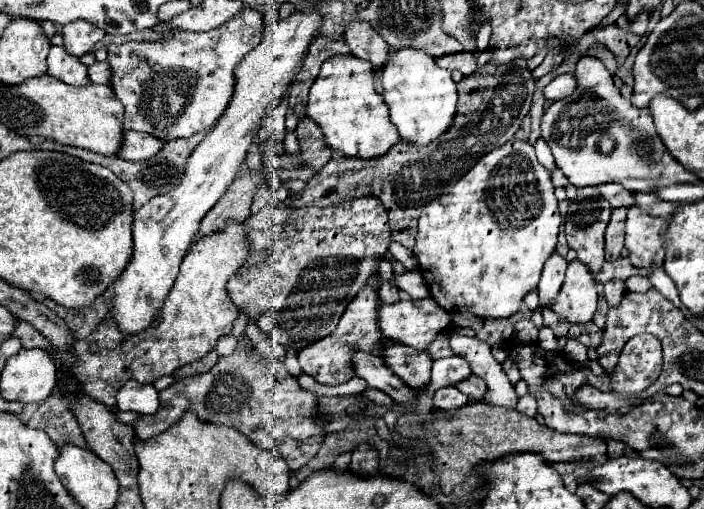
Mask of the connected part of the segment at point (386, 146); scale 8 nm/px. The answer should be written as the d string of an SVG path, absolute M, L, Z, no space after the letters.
M332 57L320 69L318 79L310 89L308 117L322 129L324 141L342 157L376 159L386 155L398 141L396 127L390 123L388 105L374 89L374 67L358 57Z

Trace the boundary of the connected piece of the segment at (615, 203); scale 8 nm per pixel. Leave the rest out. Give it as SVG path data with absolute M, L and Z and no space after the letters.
M624 189L624 193L620 193L620 195L616 195L616 197L608 197L608 201L610 201L612 207L632 207L632 205L634 205L632 193L626 191L626 189Z

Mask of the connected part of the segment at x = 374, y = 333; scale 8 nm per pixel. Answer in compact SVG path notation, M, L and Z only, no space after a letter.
M366 285L346 307L338 327L330 335L308 345L298 353L298 363L306 375L314 377L318 383L324 385L340 385L354 377L354 351L368 351L370 355L382 355L384 349L384 335L380 335L376 307L380 307L380 297L370 285Z

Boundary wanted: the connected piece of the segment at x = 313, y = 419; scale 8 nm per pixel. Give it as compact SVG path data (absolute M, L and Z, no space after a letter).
M240 343L230 357L220 357L208 373L178 379L172 387L160 391L158 413L138 417L132 427L140 441L148 441L178 423L184 411L192 411L200 421L234 427L256 447L276 451L292 471L298 471L318 453L324 439L324 423L316 417L316 407L316 397L304 391L284 365L266 361L256 349L246 351Z

